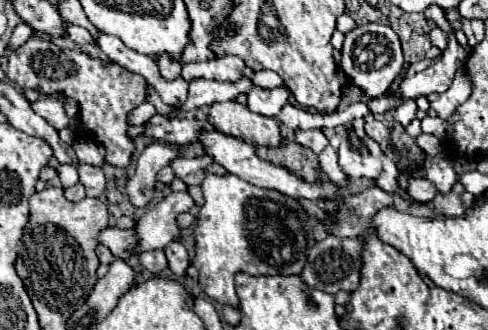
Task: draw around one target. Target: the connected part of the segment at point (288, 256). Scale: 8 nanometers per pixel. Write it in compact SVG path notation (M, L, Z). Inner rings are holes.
M206 175L202 181L202 191L206 203L198 213L198 223L194 229L196 257L192 265L198 269L200 287L210 299L218 301L220 305L238 307L238 295L234 291L234 275L240 271L248 275L300 275L306 261L306 251L316 243L314 241L316 219L310 217L298 201L272 189L254 187L234 175L226 177Z

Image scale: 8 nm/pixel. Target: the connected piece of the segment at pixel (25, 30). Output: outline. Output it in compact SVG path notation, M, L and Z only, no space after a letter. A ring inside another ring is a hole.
M20 23L14 27L12 37L10 37L10 49L18 49L20 45L24 45L24 41L28 41L32 37L32 29L26 23Z

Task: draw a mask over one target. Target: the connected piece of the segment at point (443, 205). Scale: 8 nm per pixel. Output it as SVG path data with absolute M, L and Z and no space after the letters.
M456 183L452 193L444 195L444 193L438 193L432 201L434 205L434 211L438 215L446 215L446 217L458 217L458 215L464 215L464 205L460 201L460 195L464 193L464 187L462 183Z

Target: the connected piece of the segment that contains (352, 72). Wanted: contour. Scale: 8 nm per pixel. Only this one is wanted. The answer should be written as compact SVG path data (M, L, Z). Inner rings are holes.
M368 23L364 27L356 27L354 31L346 33L346 39L342 45L340 67L346 73L348 81L360 87L366 97L376 99L376 97L386 95L392 81L400 75L404 67L398 35L388 25L382 25L382 23Z

